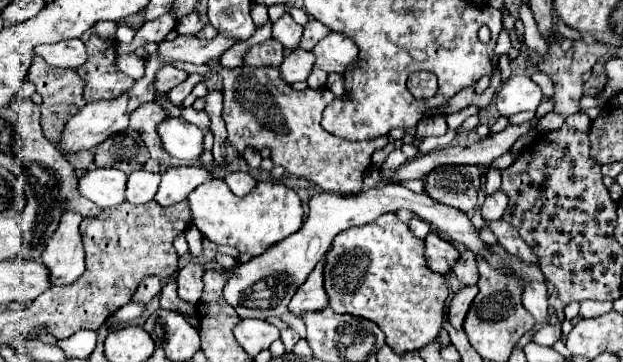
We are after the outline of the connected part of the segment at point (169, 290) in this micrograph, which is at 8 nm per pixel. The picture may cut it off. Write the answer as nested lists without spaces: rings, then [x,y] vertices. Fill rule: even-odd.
[[[174,281],[164,283],[164,287],[158,293],[158,299],[160,299],[160,307],[164,307],[164,309],[180,309],[188,315],[192,315],[196,311],[194,305],[188,305],[184,301],[180,301],[180,297],[176,295],[176,283]]]

